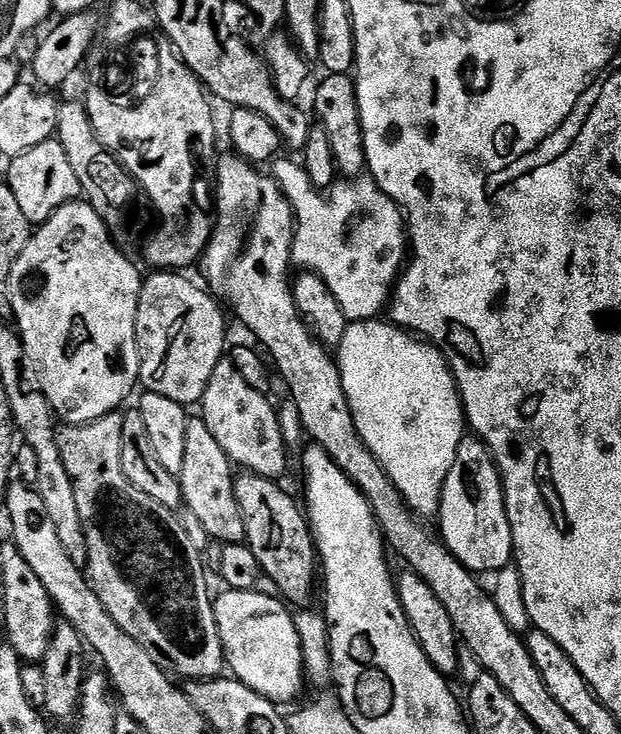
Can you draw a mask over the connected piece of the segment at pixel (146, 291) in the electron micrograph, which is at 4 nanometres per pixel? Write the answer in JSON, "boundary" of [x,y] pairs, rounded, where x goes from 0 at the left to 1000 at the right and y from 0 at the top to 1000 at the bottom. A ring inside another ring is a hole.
{"boundary":[[[251,368],[243,372],[246,376],[230,383],[225,390],[225,405],[222,406],[222,439],[219,440],[219,473],[225,477],[225,523],[230,525],[233,530],[240,534],[246,534],[248,537],[261,537],[261,542],[274,542],[280,548],[287,548],[288,550],[298,553],[311,553],[309,550],[320,552],[324,546],[329,544],[329,538],[332,537],[332,526],[338,520],[338,510],[345,510],[345,499],[351,499],[351,493],[354,490],[362,489],[364,485],[364,474],[361,480],[361,431],[354,426],[356,416],[351,413],[346,403],[341,402],[340,396],[330,395],[329,398],[325,394],[320,392],[316,387],[308,387],[306,383],[301,381],[301,375],[296,373],[285,373],[282,369],[277,368]]]}

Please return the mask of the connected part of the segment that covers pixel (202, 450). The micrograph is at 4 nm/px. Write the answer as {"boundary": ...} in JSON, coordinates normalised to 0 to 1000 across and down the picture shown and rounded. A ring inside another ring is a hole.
{"boundary":[[[325,569],[304,571],[300,580],[300,624],[293,624],[293,646],[290,657],[291,683],[309,698],[327,722],[354,741],[388,741],[395,737],[395,714],[382,689],[380,655],[377,653],[377,634],[367,625],[364,613],[351,608],[351,597],[338,591],[338,580]]]}

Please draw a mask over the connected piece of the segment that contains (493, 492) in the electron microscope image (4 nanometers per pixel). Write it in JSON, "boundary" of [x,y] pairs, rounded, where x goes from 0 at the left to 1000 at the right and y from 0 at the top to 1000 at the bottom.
{"boundary":[[[765,591],[749,593],[741,601],[731,635],[718,646],[704,704],[710,737],[755,779],[797,782],[826,764],[826,719],[813,689],[812,657],[799,625]]]}

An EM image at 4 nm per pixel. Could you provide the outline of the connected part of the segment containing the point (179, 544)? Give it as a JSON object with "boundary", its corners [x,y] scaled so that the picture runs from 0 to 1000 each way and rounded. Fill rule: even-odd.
{"boundary":[[[188,559],[177,569],[143,578],[113,578],[116,589],[90,590],[100,634],[119,662],[126,700],[132,706],[142,745],[138,783],[164,824],[190,850],[233,883],[235,890],[279,922],[298,921],[298,928],[346,926],[362,914],[361,881],[348,846],[343,808],[335,808],[329,768],[322,752],[309,743],[303,725],[283,710],[283,698],[267,695],[242,673],[229,673],[203,651],[196,635],[196,602],[203,567]]]}

